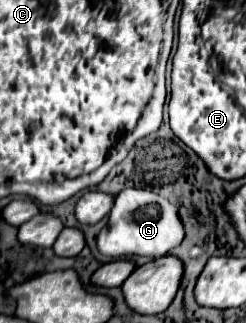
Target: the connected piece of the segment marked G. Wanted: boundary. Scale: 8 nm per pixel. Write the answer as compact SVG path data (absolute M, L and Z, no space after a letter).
M126 188L122 190L108 214L108 226L96 236L96 248L102 256L112 260L126 260L132 256L158 258L174 250L184 238L184 226L178 218L178 208L154 190Z

